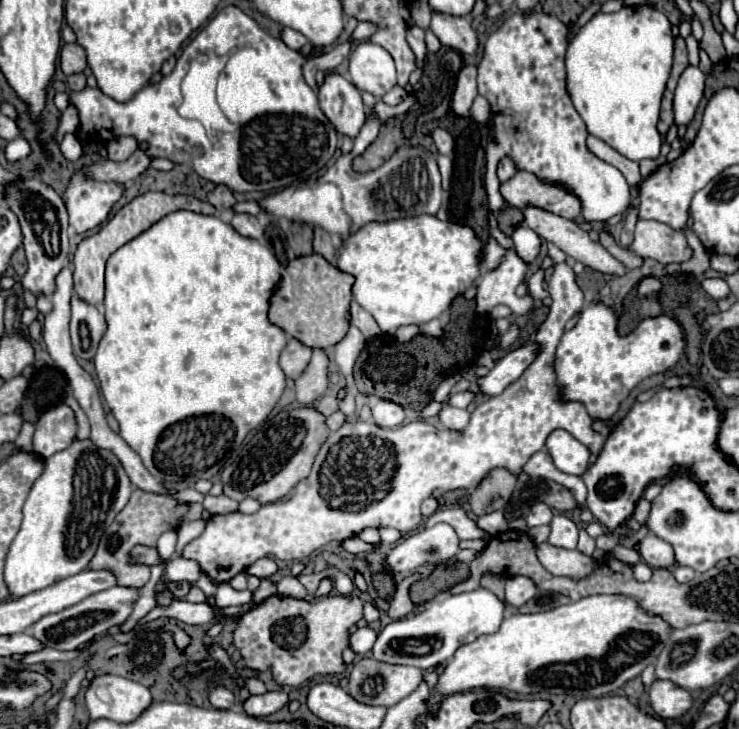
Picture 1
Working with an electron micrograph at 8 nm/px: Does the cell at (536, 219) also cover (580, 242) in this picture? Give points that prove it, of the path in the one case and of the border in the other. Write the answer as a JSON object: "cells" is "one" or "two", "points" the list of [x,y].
{"cells":"one","points":[[555,233]]}

